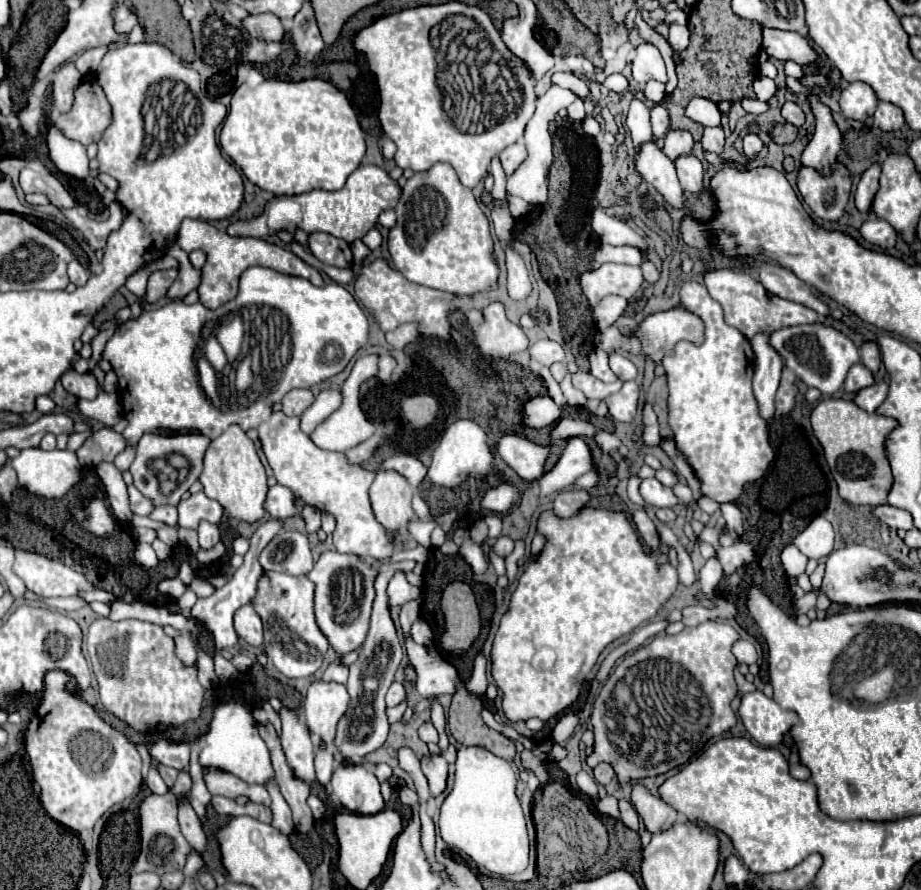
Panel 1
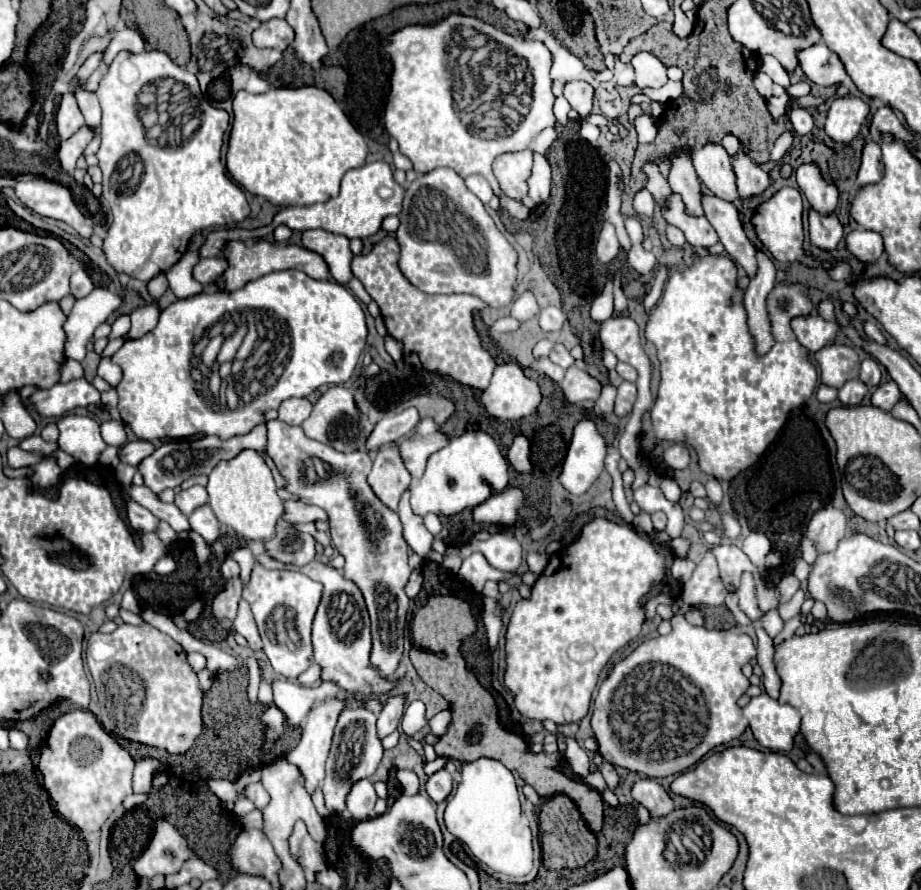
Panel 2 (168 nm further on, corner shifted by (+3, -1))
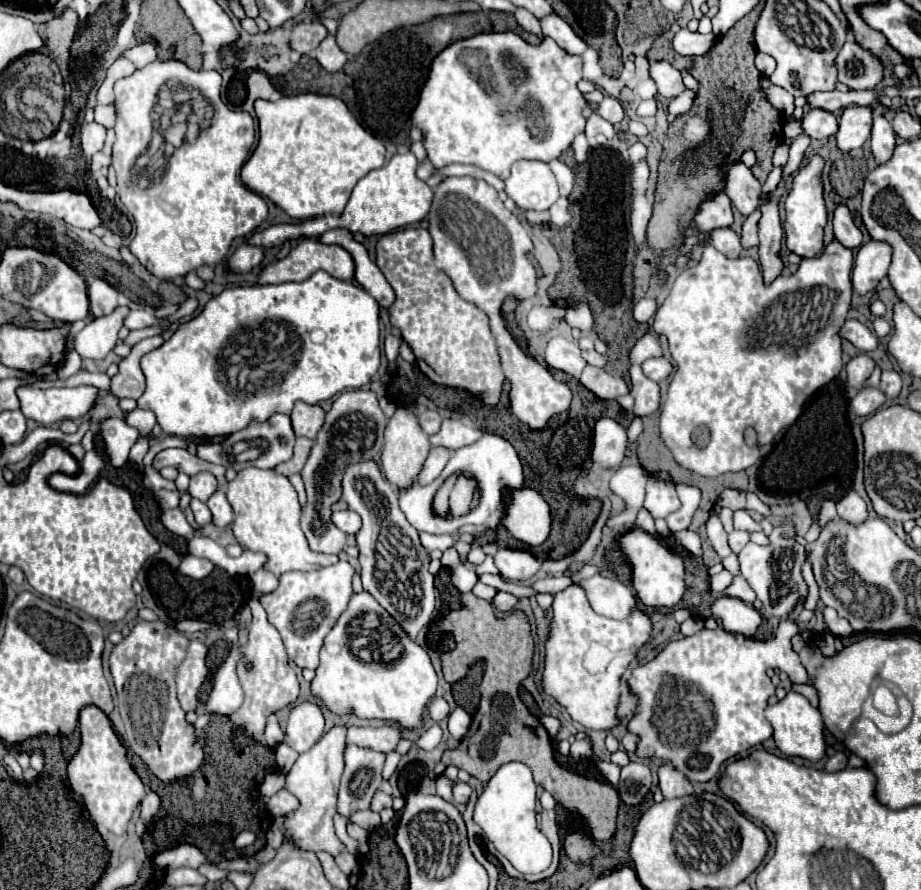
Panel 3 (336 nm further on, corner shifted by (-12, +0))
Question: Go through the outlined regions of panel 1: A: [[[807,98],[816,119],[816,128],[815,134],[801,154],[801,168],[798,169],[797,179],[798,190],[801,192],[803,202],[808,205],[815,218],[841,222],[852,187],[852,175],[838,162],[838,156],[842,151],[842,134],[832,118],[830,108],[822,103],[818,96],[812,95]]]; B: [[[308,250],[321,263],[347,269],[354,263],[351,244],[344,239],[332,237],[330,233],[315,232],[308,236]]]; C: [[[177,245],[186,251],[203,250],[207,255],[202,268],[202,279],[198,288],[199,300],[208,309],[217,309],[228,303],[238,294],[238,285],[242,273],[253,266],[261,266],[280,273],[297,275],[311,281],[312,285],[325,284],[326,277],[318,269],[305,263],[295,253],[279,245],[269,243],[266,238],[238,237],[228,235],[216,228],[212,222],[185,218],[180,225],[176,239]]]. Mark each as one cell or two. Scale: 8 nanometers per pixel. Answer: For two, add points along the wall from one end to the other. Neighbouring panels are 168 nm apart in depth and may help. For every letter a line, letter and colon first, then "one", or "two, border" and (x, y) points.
A: two, border (837, 161), (831, 168), (829, 175), (823, 175), (814, 168), (801, 167)
B: one
C: one

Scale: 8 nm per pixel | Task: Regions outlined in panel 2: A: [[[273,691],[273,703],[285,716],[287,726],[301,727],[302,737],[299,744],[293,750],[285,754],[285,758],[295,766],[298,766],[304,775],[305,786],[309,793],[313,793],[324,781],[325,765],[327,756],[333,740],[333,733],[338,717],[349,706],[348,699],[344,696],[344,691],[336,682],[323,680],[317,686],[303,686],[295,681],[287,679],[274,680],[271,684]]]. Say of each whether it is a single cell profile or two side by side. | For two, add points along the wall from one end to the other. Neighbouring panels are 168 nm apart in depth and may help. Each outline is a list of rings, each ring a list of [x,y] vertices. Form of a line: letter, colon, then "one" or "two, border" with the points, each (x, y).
A: two, border (341, 697), (330, 696), (317, 702), (307, 712), (301, 727)

